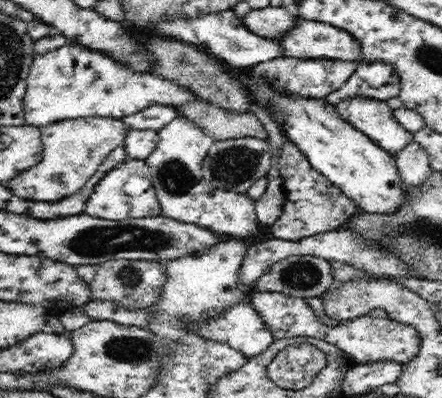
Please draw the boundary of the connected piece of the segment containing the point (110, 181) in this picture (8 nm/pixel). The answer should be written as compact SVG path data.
M126 156L95 184L84 212L91 217L121 221L133 217L155 217L159 215L157 209L156 193L150 182L150 171L146 161Z

